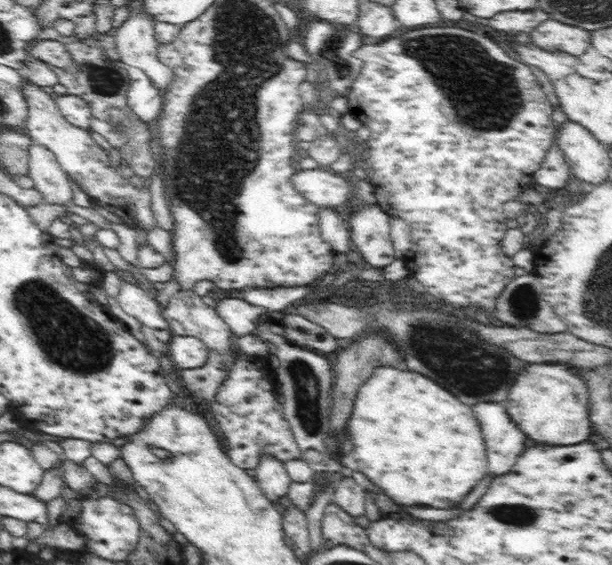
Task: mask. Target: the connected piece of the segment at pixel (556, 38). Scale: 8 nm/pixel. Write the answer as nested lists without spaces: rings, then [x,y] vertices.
[[[545,19],[539,23],[530,33],[531,42],[545,51],[563,51],[569,55],[579,56],[591,46],[591,31],[579,28],[575,25],[565,24],[558,20]]]

